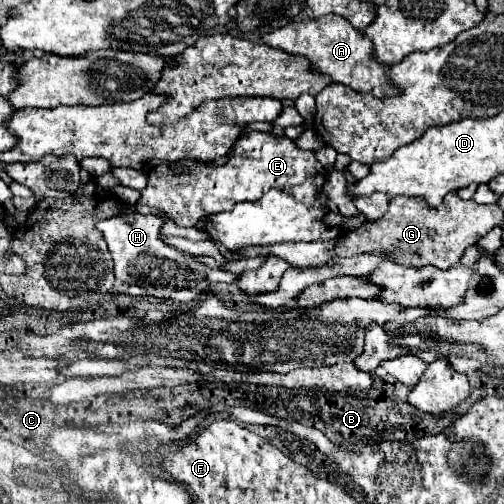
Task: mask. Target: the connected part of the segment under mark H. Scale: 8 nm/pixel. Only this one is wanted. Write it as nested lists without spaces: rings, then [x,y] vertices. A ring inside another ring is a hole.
[[[118,214],[114,218],[98,222],[98,230],[108,242],[108,250],[114,260],[114,276],[126,284],[140,284],[148,288],[148,296],[172,302],[192,302],[198,294],[206,292],[212,284],[220,282],[220,270],[204,266],[198,258],[182,254],[180,250],[166,246],[158,238],[162,218],[144,214]]]

